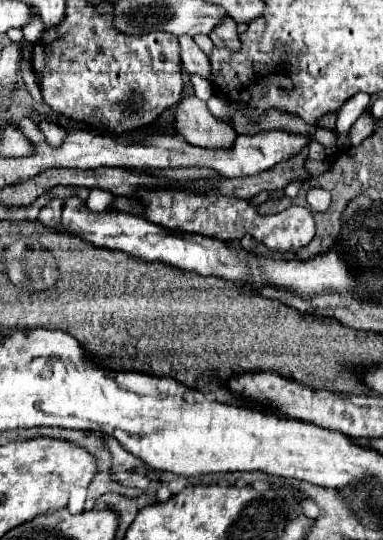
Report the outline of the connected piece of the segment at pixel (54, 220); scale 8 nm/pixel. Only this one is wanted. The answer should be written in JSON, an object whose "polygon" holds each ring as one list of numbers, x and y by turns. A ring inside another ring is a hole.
{"polygon":[[52,198,52,202,42,208,42,212,38,214,38,220,46,226,46,228,54,228,56,232,64,232,62,224,60,224,60,214,62,214,62,202]]}

